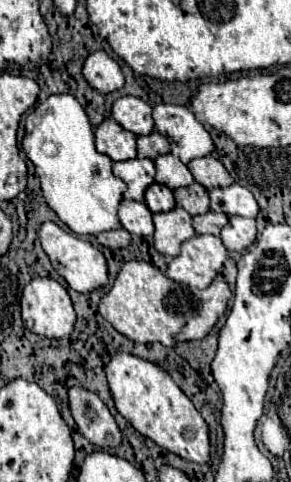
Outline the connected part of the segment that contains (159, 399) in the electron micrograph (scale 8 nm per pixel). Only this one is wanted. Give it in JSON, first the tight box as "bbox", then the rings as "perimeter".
{"bbox":[107,352,209,464],"perimeter":[[[121,352],[111,358],[107,366],[107,380],[115,400],[115,408],[123,418],[131,422],[137,432],[189,462],[205,464],[209,460],[209,426],[193,406],[193,402],[181,392],[181,388],[165,370],[143,358]]]}

